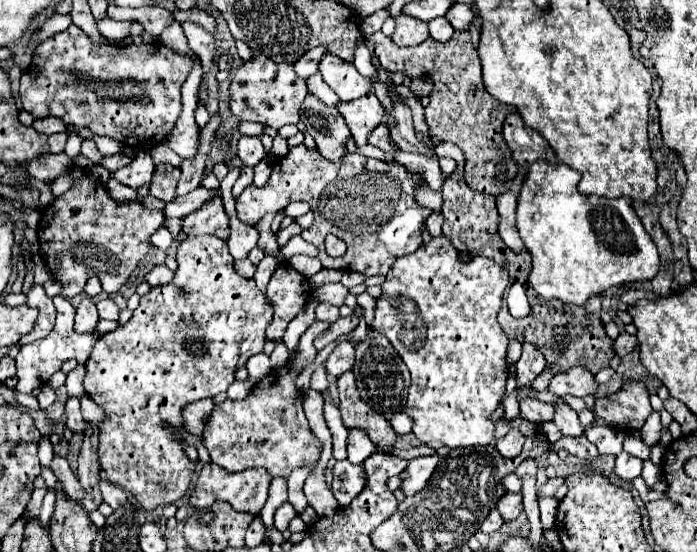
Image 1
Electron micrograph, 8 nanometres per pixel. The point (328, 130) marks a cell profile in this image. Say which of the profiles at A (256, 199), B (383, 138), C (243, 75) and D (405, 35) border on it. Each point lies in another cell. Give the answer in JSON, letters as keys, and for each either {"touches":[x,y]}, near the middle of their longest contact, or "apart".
{"A":{"touches":[326,158]},"B":"apart","C":{"touches":[301,107]},"D":"apart"}

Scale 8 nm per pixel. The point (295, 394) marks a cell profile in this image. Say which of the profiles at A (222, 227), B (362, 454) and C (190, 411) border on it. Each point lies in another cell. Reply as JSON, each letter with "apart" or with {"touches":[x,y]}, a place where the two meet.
{"A":"apart","B":"apart","C":{"touches":[207,419]}}

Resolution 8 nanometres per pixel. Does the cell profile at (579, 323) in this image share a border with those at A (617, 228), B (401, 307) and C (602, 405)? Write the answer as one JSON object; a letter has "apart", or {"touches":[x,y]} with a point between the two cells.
{"A":{"touches":[563,301]},"B":{"touches":[503,331]},"C":"apart"}

